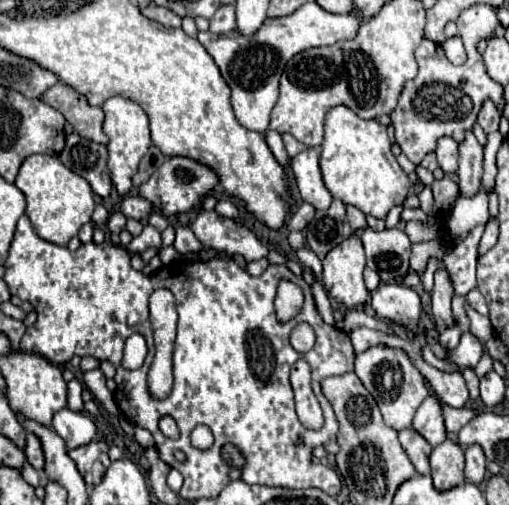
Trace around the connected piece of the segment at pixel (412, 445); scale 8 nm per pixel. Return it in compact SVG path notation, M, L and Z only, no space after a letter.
M404 428L404 430L400 430L400 432L398 432L398 438L400 438L400 444L402 444L402 448L406 450L410 462L414 464L416 472L420 472L420 474L430 474L428 456L430 456L432 446L430 446L414 428Z

